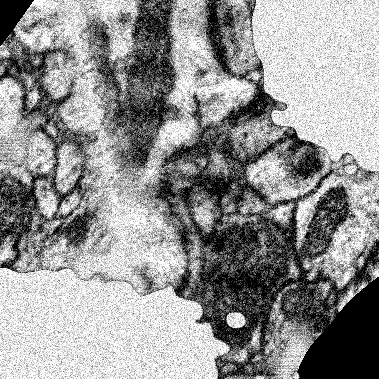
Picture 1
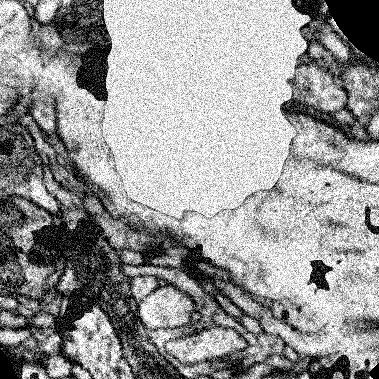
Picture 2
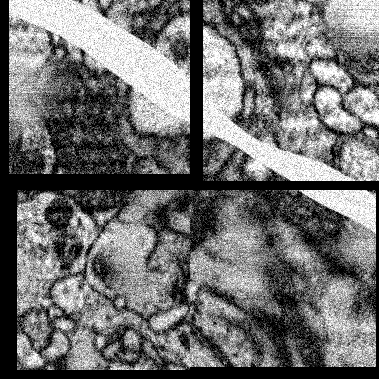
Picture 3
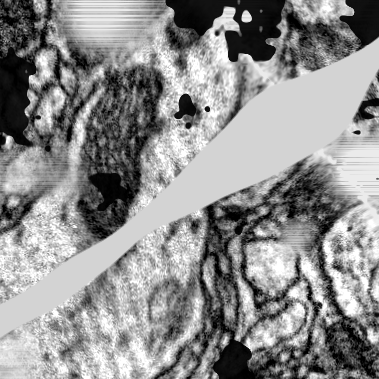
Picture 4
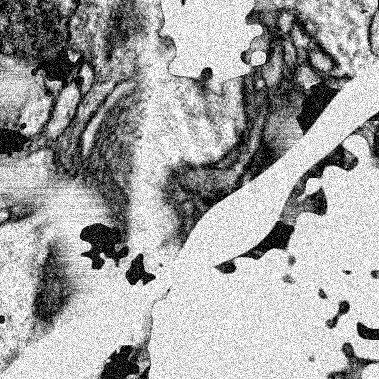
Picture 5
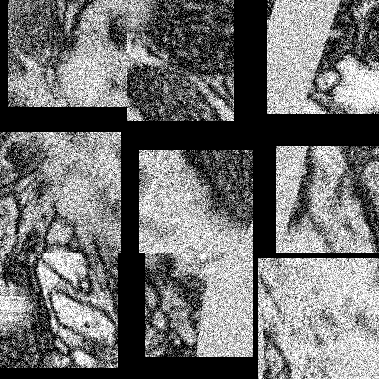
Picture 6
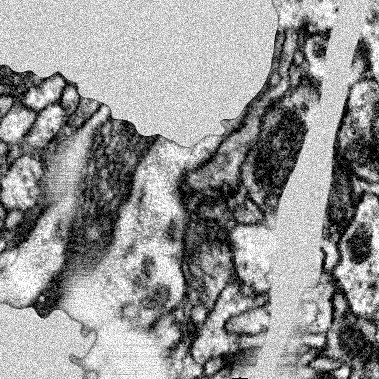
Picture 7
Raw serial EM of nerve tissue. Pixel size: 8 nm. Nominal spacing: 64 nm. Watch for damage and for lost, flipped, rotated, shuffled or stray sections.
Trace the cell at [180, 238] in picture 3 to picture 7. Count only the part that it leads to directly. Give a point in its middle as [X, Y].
[212, 264]

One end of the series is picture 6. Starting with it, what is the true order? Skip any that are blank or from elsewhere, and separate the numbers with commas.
6, 2, 4, 7, 5, 1, 3

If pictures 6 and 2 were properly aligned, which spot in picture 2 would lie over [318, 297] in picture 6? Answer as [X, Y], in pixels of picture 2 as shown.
[299, 211]

